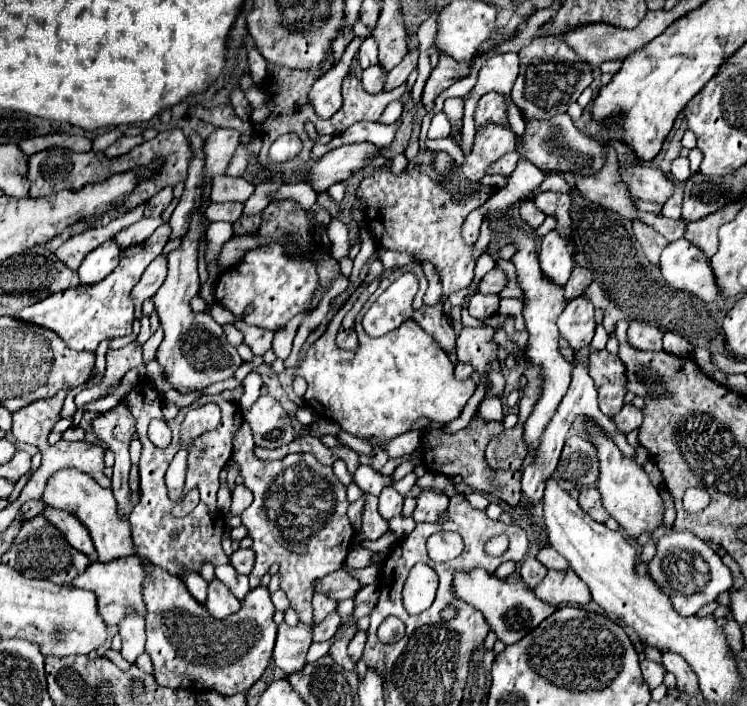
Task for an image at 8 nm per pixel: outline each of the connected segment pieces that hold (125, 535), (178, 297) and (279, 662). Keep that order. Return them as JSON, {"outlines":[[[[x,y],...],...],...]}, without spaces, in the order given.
{"outlines":[[[[64,468],[64,470],[58,470],[54,476],[50,476],[50,480],[42,492],[42,502],[50,508],[70,510],[74,516],[78,516],[78,520],[90,532],[90,538],[92,538],[96,552],[98,552],[98,560],[110,562],[114,558],[134,554],[130,524],[128,524],[128,520],[120,518],[112,490],[102,488],[94,478],[86,476],[84,472],[76,472],[76,476],[70,476],[70,474],[72,472],[68,468]]],[[[198,210],[192,216],[192,224],[188,234],[182,238],[182,246],[168,254],[168,276],[156,296],[152,298],[156,314],[160,318],[160,326],[164,330],[164,340],[158,346],[156,360],[162,366],[162,372],[168,380],[168,384],[178,390],[180,394],[200,390],[208,384],[220,382],[230,378],[238,366],[242,364],[242,358],[238,356],[236,348],[228,344],[226,334],[222,326],[218,326],[210,314],[196,314],[190,308],[190,300],[200,290],[200,278],[198,278],[198,248],[200,248],[200,232],[202,232],[202,220]]],[[[280,624],[276,634],[276,646],[272,660],[286,674],[294,674],[302,670],[306,664],[306,652],[312,644],[312,630],[308,624]]]]}

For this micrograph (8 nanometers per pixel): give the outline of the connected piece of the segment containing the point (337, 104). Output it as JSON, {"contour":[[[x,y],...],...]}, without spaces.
{"contour":[[[366,36],[354,38],[348,44],[348,48],[346,48],[342,60],[338,62],[338,66],[334,66],[334,70],[326,72],[320,80],[314,82],[314,86],[310,90],[310,102],[312,102],[312,106],[314,106],[314,110],[316,110],[316,114],[320,118],[328,120],[328,118],[332,118],[342,108],[342,92],[340,92],[340,86],[342,86],[344,76],[350,70],[350,62],[352,62],[354,54],[358,52],[358,48],[360,48],[360,44],[362,44],[364,38]]]}

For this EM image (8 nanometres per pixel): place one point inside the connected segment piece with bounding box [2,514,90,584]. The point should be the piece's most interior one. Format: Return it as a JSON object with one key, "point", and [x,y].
{"point":[39,551]}

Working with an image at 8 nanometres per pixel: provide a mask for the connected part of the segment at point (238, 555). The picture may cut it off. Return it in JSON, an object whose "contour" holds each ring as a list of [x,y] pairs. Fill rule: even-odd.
{"contour":[[[236,550],[230,556],[230,564],[240,572],[240,574],[250,574],[254,566],[254,552],[252,550]]]}

